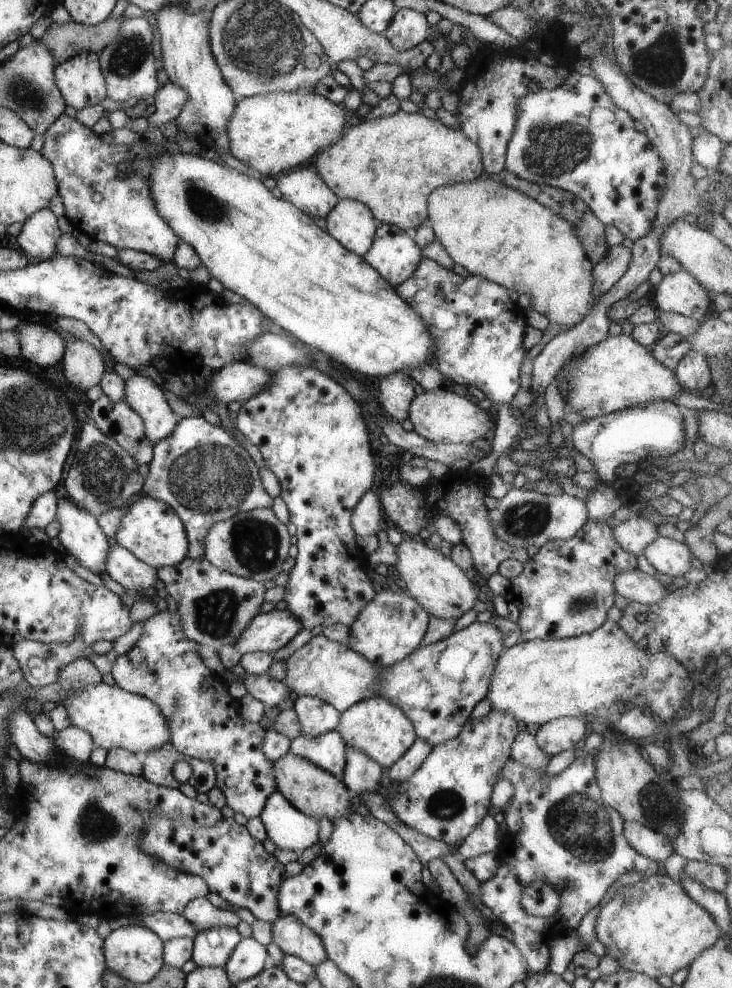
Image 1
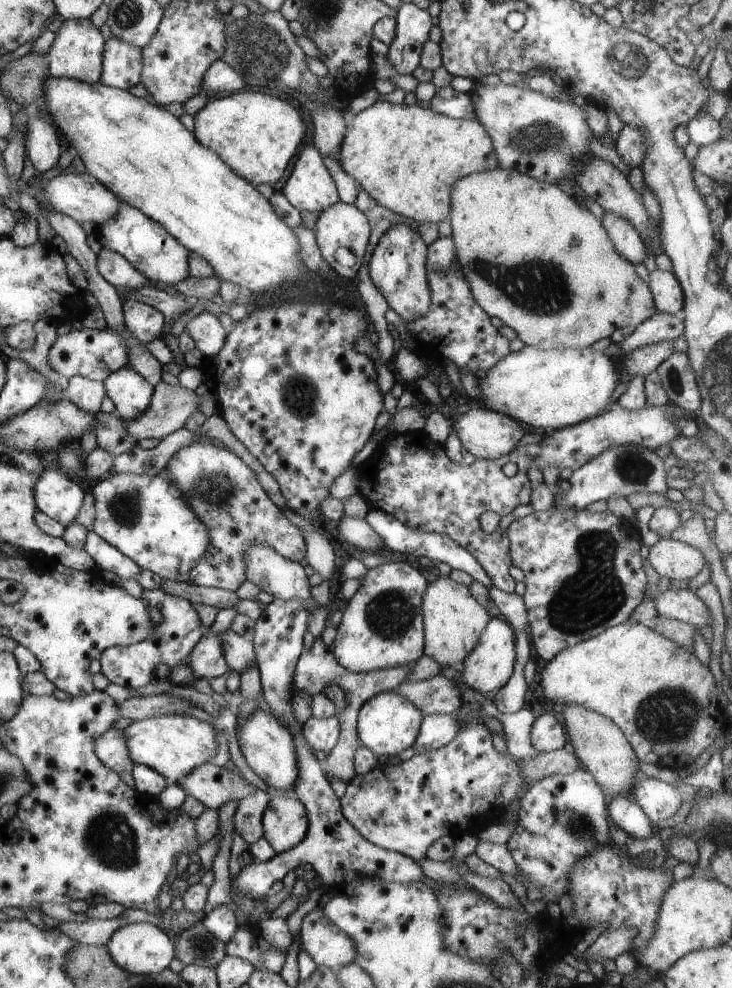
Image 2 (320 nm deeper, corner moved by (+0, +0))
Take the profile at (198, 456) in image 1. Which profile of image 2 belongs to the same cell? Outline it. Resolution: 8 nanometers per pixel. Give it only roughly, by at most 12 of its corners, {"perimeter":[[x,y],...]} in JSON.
{"perimeter":[[199,431],[166,468],[209,530],[189,582],[235,592],[255,543],[299,563],[303,530]]}

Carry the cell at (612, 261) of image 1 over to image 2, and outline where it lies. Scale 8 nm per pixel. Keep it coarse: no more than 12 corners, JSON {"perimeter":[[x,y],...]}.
{"perimeter":[[606,211],[601,221],[615,249],[635,265],[647,248],[629,220]]}

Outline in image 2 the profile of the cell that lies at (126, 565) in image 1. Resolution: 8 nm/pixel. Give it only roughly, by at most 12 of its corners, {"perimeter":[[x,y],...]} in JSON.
{"perimeter":[[92,530],[83,550],[97,568],[137,580],[133,560]]}

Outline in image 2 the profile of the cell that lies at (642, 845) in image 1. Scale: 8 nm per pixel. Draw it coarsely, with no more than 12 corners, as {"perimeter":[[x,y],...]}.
{"perimeter":[[608,801],[610,820],[634,838],[656,827],[635,802]]}

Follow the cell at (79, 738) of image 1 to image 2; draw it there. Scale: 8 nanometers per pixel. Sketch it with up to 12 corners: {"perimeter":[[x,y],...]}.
{"perimeter":[[123,730],[98,735],[97,757],[118,774],[132,772]]}

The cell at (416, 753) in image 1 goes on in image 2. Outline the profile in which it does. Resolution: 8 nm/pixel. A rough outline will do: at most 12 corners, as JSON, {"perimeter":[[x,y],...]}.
{"perimeter":[[454,714],[425,715],[416,754],[446,746],[458,732]]}

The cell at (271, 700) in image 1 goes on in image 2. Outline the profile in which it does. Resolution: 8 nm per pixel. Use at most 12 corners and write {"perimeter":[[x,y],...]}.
{"perimeter":[[219,634],[226,667],[240,674],[255,662],[252,639]]}

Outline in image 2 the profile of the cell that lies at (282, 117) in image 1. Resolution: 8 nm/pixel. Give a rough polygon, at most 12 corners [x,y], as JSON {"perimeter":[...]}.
{"perimeter":[[247,87],[208,100],[194,136],[257,186],[278,182],[306,122]]}

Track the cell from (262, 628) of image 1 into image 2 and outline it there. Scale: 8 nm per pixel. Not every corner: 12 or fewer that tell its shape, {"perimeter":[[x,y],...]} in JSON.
{"perimeter":[[219,634],[201,638],[187,664],[196,679],[229,671]]}

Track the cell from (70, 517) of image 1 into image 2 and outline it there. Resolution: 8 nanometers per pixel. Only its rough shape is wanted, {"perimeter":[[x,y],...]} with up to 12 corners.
{"perimeter":[[60,467],[35,480],[37,510],[74,524],[85,497]]}

